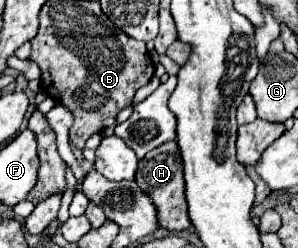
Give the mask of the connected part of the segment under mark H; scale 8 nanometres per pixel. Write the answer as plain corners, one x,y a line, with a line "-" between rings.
166,141
162,147
156,147
154,151
148,151
138,163
138,175
136,183
140,185
142,191
150,193
154,199
154,205
158,207
158,223
160,227
168,231
182,231
190,227
188,219
188,205
186,205
186,189
184,189
184,173
182,173
182,157
178,151
176,141

